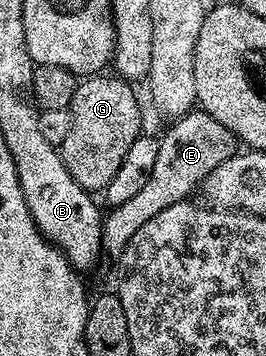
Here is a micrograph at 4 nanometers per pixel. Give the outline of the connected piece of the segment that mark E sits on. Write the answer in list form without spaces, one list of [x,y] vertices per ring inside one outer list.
[[[191,110],[184,116],[177,117],[174,124],[162,136],[154,150],[154,161],[148,174],[148,182],[128,202],[113,205],[105,213],[102,222],[102,252],[120,254],[128,246],[132,234],[148,222],[160,210],[168,210],[168,206],[183,203],[190,191],[197,189],[202,181],[220,166],[229,156],[235,155],[236,138],[216,118],[201,110]]]

